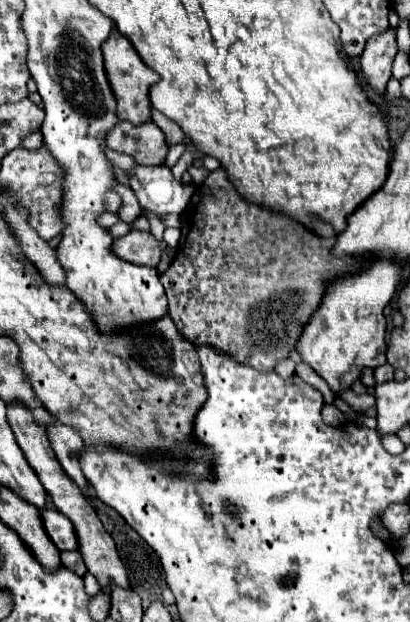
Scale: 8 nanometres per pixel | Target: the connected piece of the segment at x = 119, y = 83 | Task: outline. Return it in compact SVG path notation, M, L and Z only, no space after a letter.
M116 28L112 30L110 38L102 44L102 52L104 52L104 66L106 66L110 86L116 94L116 98L118 98L118 118L120 120L130 120L132 124L142 124L142 122L150 120L148 88L154 82L158 82L160 76L142 62L142 58L134 50L132 42L128 38L124 38Z

